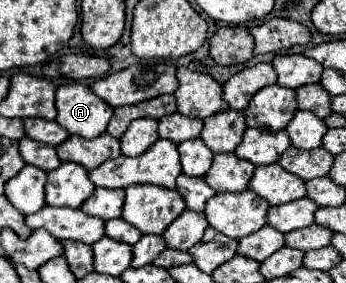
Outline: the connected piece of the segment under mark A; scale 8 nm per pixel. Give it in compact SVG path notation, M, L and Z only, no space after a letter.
M81 83L61 85L57 89L55 105L55 121L71 135L85 139L95 139L105 133L105 127L113 115L113 109Z

